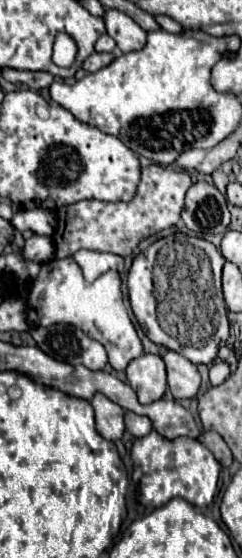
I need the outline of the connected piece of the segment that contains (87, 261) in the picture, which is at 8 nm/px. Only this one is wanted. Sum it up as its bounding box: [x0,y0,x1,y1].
[73,249,107,281]

